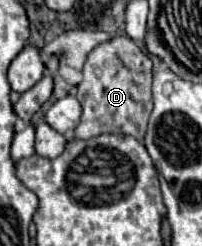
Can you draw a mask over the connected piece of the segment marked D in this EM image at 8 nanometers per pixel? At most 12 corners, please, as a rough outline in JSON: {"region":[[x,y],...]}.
{"region":[[127,37],[85,61],[75,137],[143,141],[151,57]]}

